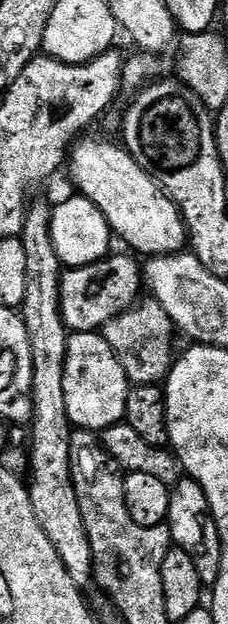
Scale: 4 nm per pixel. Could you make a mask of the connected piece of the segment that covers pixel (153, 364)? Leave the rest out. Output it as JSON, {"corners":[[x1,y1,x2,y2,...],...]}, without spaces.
{"corners":[[140,301,125,313,118,314,116,318,104,324,101,333,111,351,117,356,121,368,126,372,128,383,136,386,154,386,166,379,177,354,177,331,171,317,167,315,165,308,161,308,159,302]]}

